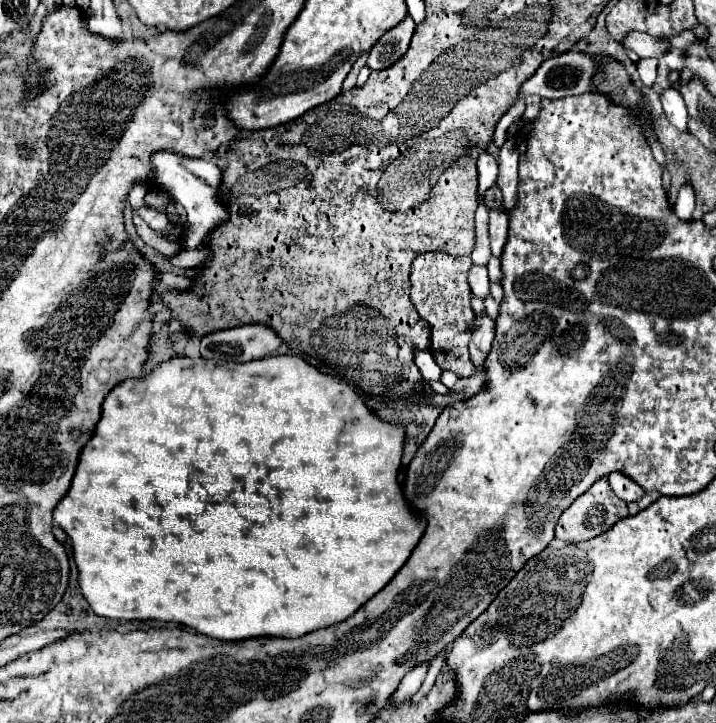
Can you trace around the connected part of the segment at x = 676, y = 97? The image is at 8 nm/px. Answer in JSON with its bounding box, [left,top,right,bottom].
[660,87,688,131]

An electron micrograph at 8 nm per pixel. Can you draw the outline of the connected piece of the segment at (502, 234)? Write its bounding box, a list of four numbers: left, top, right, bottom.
[488,209,508,257]

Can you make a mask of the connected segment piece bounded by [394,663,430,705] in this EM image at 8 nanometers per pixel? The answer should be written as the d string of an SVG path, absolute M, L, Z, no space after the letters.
M420 663L420 665L416 665L416 667L402 679L400 687L398 687L396 693L394 693L394 705L406 701L408 697L412 697L412 695L420 689L420 685L422 685L426 673L428 673L428 665L430 665L430 663Z

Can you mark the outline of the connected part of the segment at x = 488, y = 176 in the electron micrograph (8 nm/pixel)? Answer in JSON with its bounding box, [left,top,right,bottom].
[478,153,498,199]

